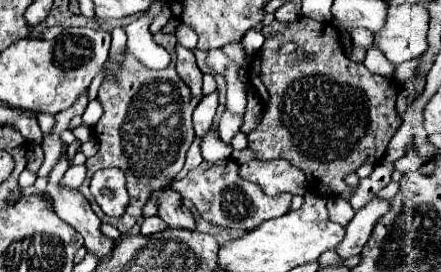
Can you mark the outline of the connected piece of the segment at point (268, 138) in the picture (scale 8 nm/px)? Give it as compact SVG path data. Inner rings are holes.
M297 18L293 22L279 22L263 26L265 44L253 58L253 76L251 82L261 80L265 90L257 90L265 108L261 124L247 134L249 148L257 152L259 160L283 158L301 168L307 176L307 188L319 192L323 196L339 196L339 194L355 194L355 188L345 182L349 174L355 174L363 164L377 164L383 156L389 140L401 126L401 118L395 110L397 86L393 80L385 76L371 74L361 62L353 62L347 58L339 34L331 22L315 22L311 18ZM293 40L298 50L293 54L277 56L279 44ZM302 54L315 54L315 60L309 64L291 64L293 58Z

